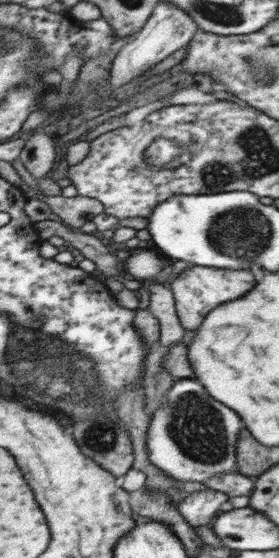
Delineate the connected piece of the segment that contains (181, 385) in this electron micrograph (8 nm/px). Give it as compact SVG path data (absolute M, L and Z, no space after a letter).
M196 378L175 379L165 400L150 417L146 435L149 460L163 472L180 482L204 483L208 478L237 470L236 444L241 430L241 418L228 406L211 398Z

